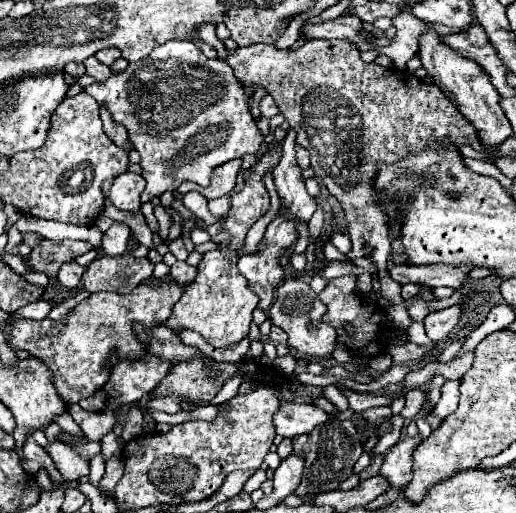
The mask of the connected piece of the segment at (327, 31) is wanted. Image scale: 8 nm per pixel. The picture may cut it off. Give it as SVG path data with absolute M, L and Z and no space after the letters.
M338 16L334 20L326 20L326 22L304 22L300 32L306 38L350 38L352 42L356 42L358 50L370 50L376 46L386 46L388 40L374 40L372 44L366 44L360 36L360 28L362 28L362 20L356 16Z

